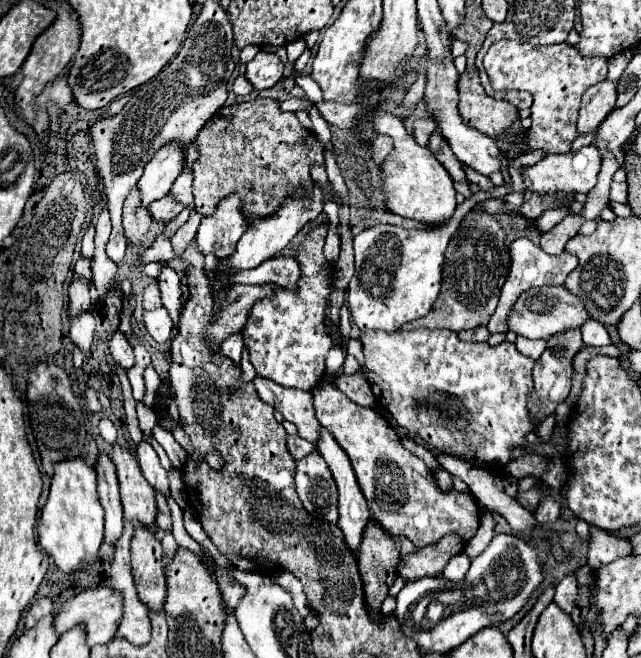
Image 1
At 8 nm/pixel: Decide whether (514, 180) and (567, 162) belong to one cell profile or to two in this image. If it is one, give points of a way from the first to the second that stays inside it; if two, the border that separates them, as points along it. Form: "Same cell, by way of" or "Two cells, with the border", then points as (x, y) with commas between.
Two cells, with the border (527, 190), (526, 186), (523, 184), (523, 170), (530, 168), (532, 165), (535, 165), (538, 161), (541, 161), (545, 157), (545, 154)

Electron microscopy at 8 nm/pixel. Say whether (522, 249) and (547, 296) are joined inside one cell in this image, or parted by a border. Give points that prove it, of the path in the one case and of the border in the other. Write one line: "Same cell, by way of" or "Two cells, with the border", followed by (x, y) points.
Two cells, with the border (509, 330), (508, 319), (510, 313), (512, 313), (516, 301), (518, 301), (524, 291), (548, 285), (558, 286), (564, 284)

